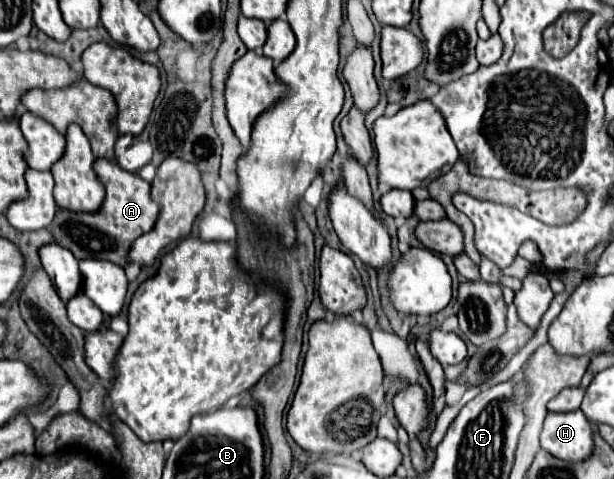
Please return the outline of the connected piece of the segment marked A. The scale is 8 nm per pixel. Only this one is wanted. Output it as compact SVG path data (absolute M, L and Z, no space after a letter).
M96 159L94 171L106 189L104 203L94 213L74 213L56 207L52 221L52 237L58 245L74 253L76 259L104 259L126 265L126 255L136 237L150 231L158 217L158 205L150 199L150 183L136 173L128 173L110 159Z

